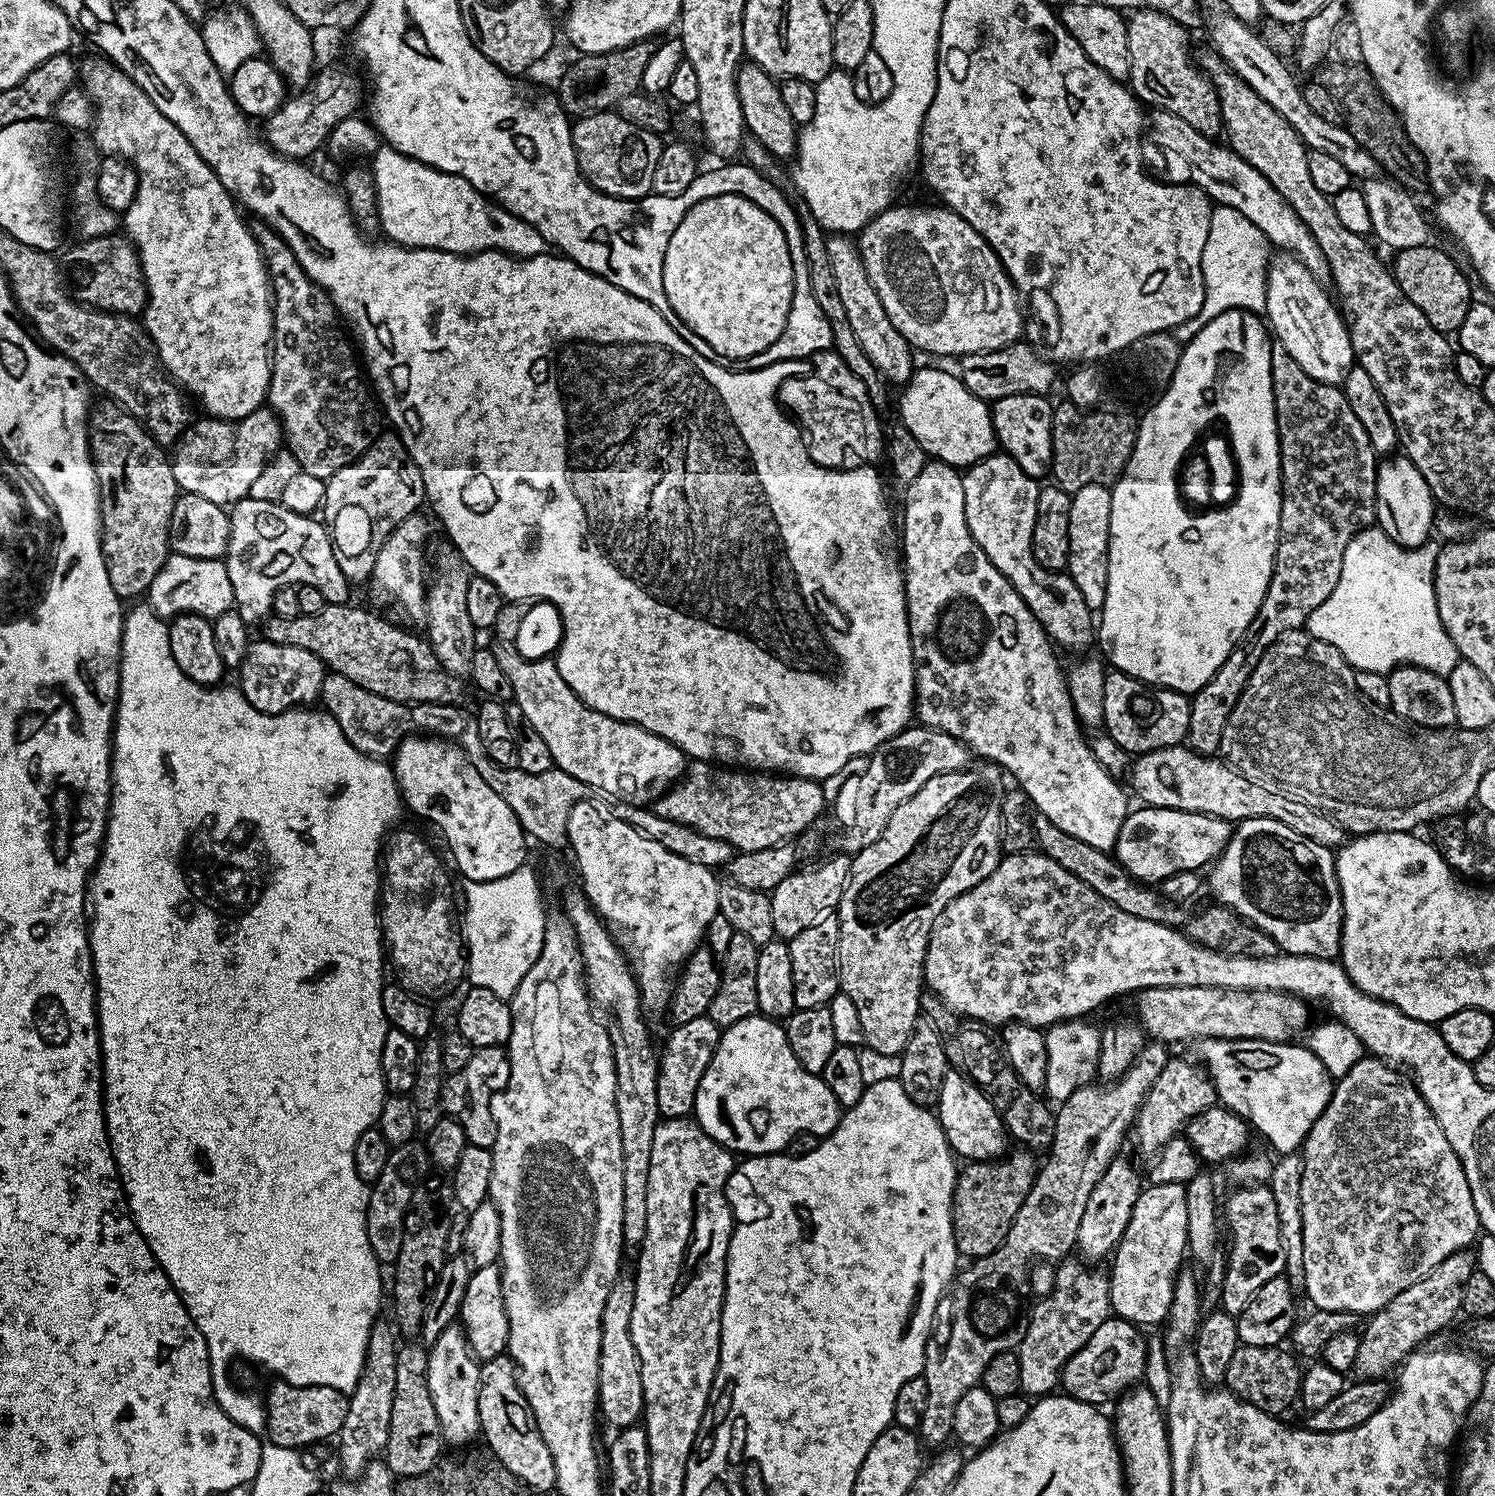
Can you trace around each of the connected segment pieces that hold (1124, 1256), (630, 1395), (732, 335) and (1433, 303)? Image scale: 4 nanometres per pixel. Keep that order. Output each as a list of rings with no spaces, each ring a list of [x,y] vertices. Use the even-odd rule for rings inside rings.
[[[1148,1184],[1141,1191],[1138,1202],[1134,1202],[1130,1222],[1110,1260],[1112,1272],[1107,1273],[1108,1297],[1112,1303],[1112,1312],[1119,1319],[1128,1320],[1137,1326],[1163,1325],[1167,1321],[1176,1277],[1182,1268],[1180,1262],[1185,1261],[1188,1247],[1186,1192],[1182,1184]]]
[[[624,1278],[617,1279],[613,1284],[610,1294],[606,1298],[606,1306],[602,1310],[602,1342],[600,1343],[600,1365],[598,1366],[598,1412],[608,1424],[613,1424],[613,1429],[623,1430],[625,1428],[631,1428],[641,1423],[644,1415],[644,1395],[642,1394],[642,1374],[640,1373],[640,1359],[638,1354],[634,1350],[634,1342],[632,1341],[632,1335],[630,1334],[630,1314],[634,1310],[634,1290],[636,1289],[635,1283],[631,1279],[624,1280]]]
[[[722,194],[718,198],[706,198],[691,208],[682,222],[678,222],[674,234],[670,234],[662,286],[670,306],[674,306],[674,314],[678,314],[685,328],[694,330],[713,353],[717,352],[717,357],[724,356],[720,358],[725,361],[744,360],[769,348],[788,321],[794,294],[794,266],[790,262],[786,234],[782,234],[782,226],[778,226],[766,210],[754,206],[754,202],[744,196]]]
[[[1426,243],[1422,246],[1399,249],[1395,253],[1396,261],[1390,264],[1390,271],[1396,277],[1396,284],[1406,294],[1406,298],[1414,302],[1414,306],[1418,306],[1422,314],[1426,314],[1426,319],[1430,321],[1430,326],[1434,326],[1434,330],[1445,334],[1456,334],[1459,333],[1462,322],[1466,322],[1466,314],[1474,302],[1472,288],[1468,285],[1463,270],[1442,249],[1432,247],[1431,243]]]

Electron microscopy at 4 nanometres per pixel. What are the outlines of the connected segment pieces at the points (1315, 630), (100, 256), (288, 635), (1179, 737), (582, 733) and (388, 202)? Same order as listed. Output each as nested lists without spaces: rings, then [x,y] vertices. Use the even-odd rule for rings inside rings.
[[[1378,526],[1363,528],[1346,546],[1346,554],[1342,558],[1342,574],[1338,578],[1338,586],[1334,586],[1334,594],[1310,614],[1306,631],[1314,638],[1334,646],[1338,654],[1356,672],[1390,673],[1401,666],[1425,668],[1434,674],[1447,678],[1450,670],[1454,670],[1458,653],[1450,634],[1442,626],[1442,618],[1438,614],[1438,602],[1434,594],[1432,579],[1436,573],[1437,545],[1429,542],[1420,548],[1403,548],[1394,542]]]
[[[113,234],[111,236],[99,236],[94,240],[83,239],[76,243],[80,244],[74,245],[64,257],[59,257],[58,260],[60,274],[69,296],[77,304],[85,305],[93,310],[112,312],[117,316],[139,317],[148,304],[148,287],[142,274],[140,255],[136,253],[136,248],[132,245],[131,240],[123,235]]]
[[[325,603],[316,616],[298,615],[282,618],[269,615],[263,621],[263,639],[272,644],[298,646],[310,650],[325,669],[350,678],[362,690],[390,698],[399,704],[455,704],[461,703],[465,681],[451,676],[438,662],[427,639],[415,636],[396,624],[387,624],[380,616],[364,608],[347,608],[344,604]]]
[[[1109,671],[1106,675],[1104,728],[1110,738],[1129,754],[1153,752],[1181,743],[1190,726],[1190,700],[1185,693],[1174,692],[1145,684],[1123,672]]]
[[[500,646],[495,649],[496,661],[498,666],[502,666],[502,670],[506,670],[506,678],[510,678],[510,686],[512,687],[512,700],[514,704],[520,707],[520,712],[525,716],[527,727],[533,728],[538,734],[538,738],[542,738],[542,742],[546,742],[546,746],[550,749],[552,755],[552,763],[555,767],[560,768],[566,774],[570,774],[574,778],[578,778],[578,782],[582,782],[590,790],[596,788],[600,792],[605,792],[608,796],[620,796],[616,798],[632,798],[635,792],[644,792],[652,783],[664,784],[663,786],[671,785],[673,782],[680,779],[686,771],[686,757],[684,751],[678,746],[674,746],[666,738],[655,736],[652,732],[647,732],[645,728],[639,728],[636,724],[627,724],[625,720],[618,718],[610,718],[606,714],[602,714],[598,710],[594,710],[590,706],[586,706],[584,700],[578,698],[578,694],[574,694],[574,690],[570,690],[570,686],[566,686],[566,682],[562,678],[562,674],[556,669],[556,661],[552,658],[540,660],[525,660],[523,657],[516,654],[515,651],[509,650],[507,647]]]
[[[380,146],[375,155],[370,160],[370,171],[376,179],[376,201],[378,202],[378,210],[380,211],[380,226],[389,241],[402,244],[406,248],[437,248],[440,252],[454,252],[457,254],[475,254],[477,252],[506,252],[513,258],[527,258],[529,256],[543,256],[546,252],[546,242],[542,238],[542,234],[538,234],[538,230],[534,226],[530,226],[522,218],[518,218],[513,212],[509,212],[507,208],[493,202],[484,193],[479,192],[474,186],[470,186],[470,182],[466,182],[460,176],[451,176],[449,172],[439,172],[437,168],[426,166],[417,160],[411,160],[408,156],[396,152],[393,148]]]

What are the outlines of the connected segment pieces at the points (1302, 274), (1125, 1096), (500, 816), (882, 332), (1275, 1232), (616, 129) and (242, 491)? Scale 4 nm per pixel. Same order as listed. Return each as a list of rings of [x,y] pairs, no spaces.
[[[1291,254],[1276,255],[1271,257],[1268,265],[1264,307],[1271,335],[1290,350],[1290,358],[1294,358],[1310,378],[1323,384],[1343,385],[1346,374],[1354,366],[1354,357],[1352,339],[1341,309],[1331,295],[1328,297],[1324,293],[1325,285],[1306,270],[1302,261]]]
[[[1163,1055],[1156,1056],[1153,1060],[1148,1060],[1143,1064],[1143,1059],[1138,1058],[1129,1068],[1122,1073],[1117,1080],[1105,1083],[1104,1088],[1096,1088],[1097,1086],[1089,1086],[1086,1088],[1079,1088],[1074,1090],[1074,1094],[1070,1094],[1070,1098],[1066,1098],[1055,1109],[1054,1115],[1056,1118],[1056,1129],[1054,1130],[1054,1142],[1050,1151],[1047,1153],[1048,1161],[1039,1165],[1036,1180],[1032,1184],[1032,1189],[1026,1194],[1024,1199],[1025,1205],[1031,1206],[1031,1204],[1044,1204],[1044,1212],[1031,1212],[1028,1206],[1022,1207],[1018,1210],[1018,1214],[1014,1218],[1014,1222],[1010,1226],[1008,1236],[1004,1239],[1004,1247],[1000,1249],[998,1253],[998,1267],[1011,1268],[1013,1270],[1024,1270],[1029,1267],[1035,1260],[1050,1260],[1053,1262],[1060,1262],[1065,1259],[1076,1247],[1076,1235],[1078,1234],[1078,1225],[1082,1222],[1082,1214],[1086,1210],[1086,1202],[1090,1199],[1090,1190],[1094,1190],[1094,1186],[1098,1182],[1098,1178],[1102,1178],[1102,1174],[1106,1174],[1106,1166],[1110,1166],[1112,1160],[1117,1159],[1118,1153],[1116,1152],[1120,1148],[1120,1143],[1124,1140],[1124,1135],[1129,1135],[1130,1129],[1133,1127],[1136,1113],[1140,1111],[1140,1103],[1144,1101],[1144,1095],[1150,1090],[1150,1086],[1154,1086],[1154,1078],[1158,1078],[1158,1074],[1162,1074],[1162,1066],[1164,1065],[1165,1057]]]
[[[413,734],[400,741],[394,753],[394,771],[396,787],[399,788],[403,803],[412,812],[417,812],[424,820],[436,824],[438,831],[444,835],[460,872],[468,882],[502,878],[514,870],[525,867],[524,840],[526,833],[518,822],[514,810],[486,786],[486,778],[469,762],[466,754],[457,744],[443,738],[433,738],[428,734]]]
[[[848,234],[829,235],[826,239],[826,254],[830,254],[830,270],[834,270],[838,298],[842,298],[842,306],[846,306],[846,319],[854,329],[854,338],[858,338],[858,346],[862,346],[866,358],[870,358],[885,381],[893,380],[897,386],[907,384],[914,371],[914,349],[894,326],[894,322],[890,322],[890,314],[886,314],[886,306],[882,306],[878,290],[874,290],[874,282],[870,282],[870,274],[866,274],[857,241]]]
[[[1254,1184],[1251,1186],[1240,1186],[1228,1196],[1228,1201],[1222,1204],[1222,1220],[1228,1223],[1228,1228],[1232,1231],[1232,1245],[1226,1248],[1227,1264],[1225,1266],[1224,1289],[1222,1290],[1220,1303],[1223,1311],[1237,1317],[1240,1311],[1254,1298],[1254,1290],[1258,1286],[1270,1282],[1270,1278],[1281,1275],[1284,1271],[1284,1249],[1282,1248],[1281,1235],[1279,1233],[1278,1209],[1274,1202],[1271,1190],[1264,1184]]]
[[[609,110],[591,112],[589,116],[579,117],[572,124],[572,141],[574,142],[580,173],[599,192],[604,192],[608,196],[617,196],[619,200],[640,200],[652,192],[654,169],[658,166],[658,154],[662,154],[664,149],[661,137],[657,133],[622,118],[619,111]]]
[[[257,410],[241,420],[218,420],[215,418],[203,418],[197,422],[189,423],[187,430],[180,435],[180,439],[174,445],[170,463],[172,473],[176,479],[177,489],[184,492],[193,492],[202,498],[210,498],[210,502],[221,506],[231,506],[238,500],[248,496],[250,486],[262,474],[265,463],[273,452],[277,451],[282,444],[282,429],[275,412],[271,410]]]

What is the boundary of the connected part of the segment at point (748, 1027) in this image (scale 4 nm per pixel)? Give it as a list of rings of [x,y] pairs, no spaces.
[[[759,1014],[746,1018],[742,1022],[734,1022],[729,1028],[725,1028],[721,1031],[718,1046],[710,1058],[710,1066],[706,1066],[706,1074],[702,1074],[702,1082],[698,1086],[696,1107],[694,1109],[695,1119],[708,1136],[717,1140],[719,1144],[724,1145],[725,1148],[731,1150],[733,1153],[739,1154],[739,1152],[748,1152],[747,1155],[749,1157],[783,1153],[791,1140],[803,1132],[809,1132],[818,1138],[828,1136],[838,1126],[841,1115],[842,1109],[839,1102],[834,1098],[830,1086],[826,1086],[826,1082],[820,1075],[806,1070],[802,1066],[802,1062],[798,1062],[798,1058],[794,1058],[794,1050],[790,1050],[790,1042],[784,1033],[784,1024],[770,1019],[769,1016],[762,1016]]]

